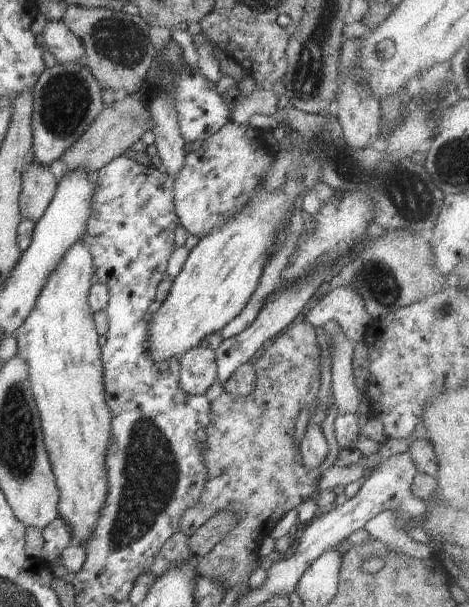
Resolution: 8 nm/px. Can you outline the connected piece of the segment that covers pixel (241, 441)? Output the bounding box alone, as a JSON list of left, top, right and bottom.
[180,322,321,588]

